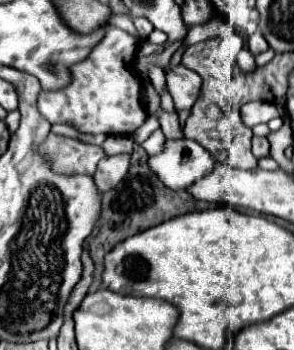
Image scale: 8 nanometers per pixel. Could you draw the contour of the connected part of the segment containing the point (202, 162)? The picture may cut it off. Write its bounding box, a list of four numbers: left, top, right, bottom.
[148,137,214,191]

